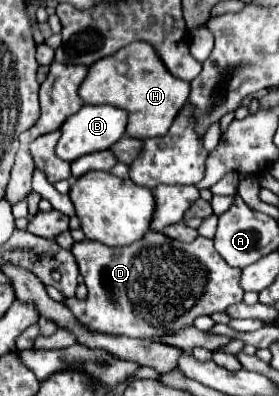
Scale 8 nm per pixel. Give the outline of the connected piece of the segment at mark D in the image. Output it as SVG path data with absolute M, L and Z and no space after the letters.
M152 230L142 240L130 246L108 248L100 242L82 240L72 246L72 254L78 262L80 274L84 276L84 284L88 286L88 298L86 300L77 300L76 297L66 298L63 304L66 308L70 308L70 312L74 312L78 324L86 324L86 328L94 332L158 340L162 336L180 332L182 328L190 328L194 318L202 314L224 312L228 306L242 302L244 296L240 288L242 270L230 268L230 264L226 264L226 260L222 260L222 256L216 252L214 242L202 236L186 244L170 240L162 232Z

